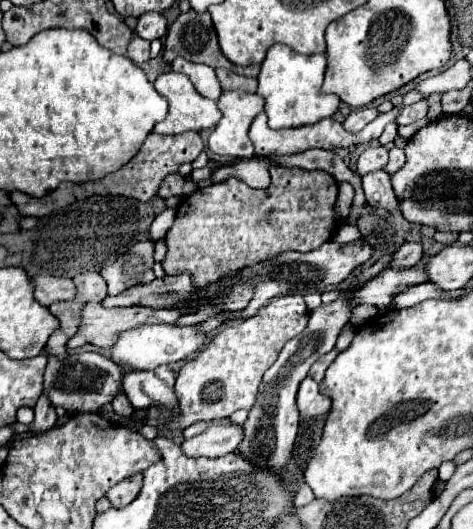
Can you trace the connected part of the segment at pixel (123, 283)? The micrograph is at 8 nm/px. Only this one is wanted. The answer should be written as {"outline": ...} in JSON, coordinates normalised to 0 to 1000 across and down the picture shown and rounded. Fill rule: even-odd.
{"outline":[[[290,457],[239,499],[214,507],[214,522],[226,529],[230,556],[252,556],[285,537],[311,537],[323,522],[323,457]]]}

